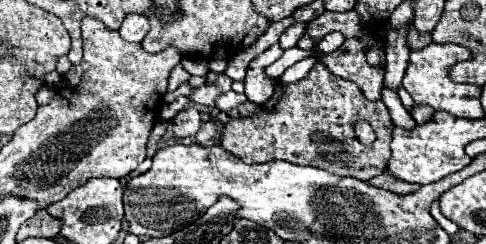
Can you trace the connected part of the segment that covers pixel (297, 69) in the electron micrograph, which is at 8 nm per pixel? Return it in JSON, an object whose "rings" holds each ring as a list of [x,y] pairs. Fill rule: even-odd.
{"rings":[[[308,57],[308,59],[300,61],[300,63],[294,63],[294,65],[280,77],[280,83],[296,83],[296,81],[304,79],[304,77],[308,75],[308,71],[310,71],[316,63],[320,63],[316,57]]]}

